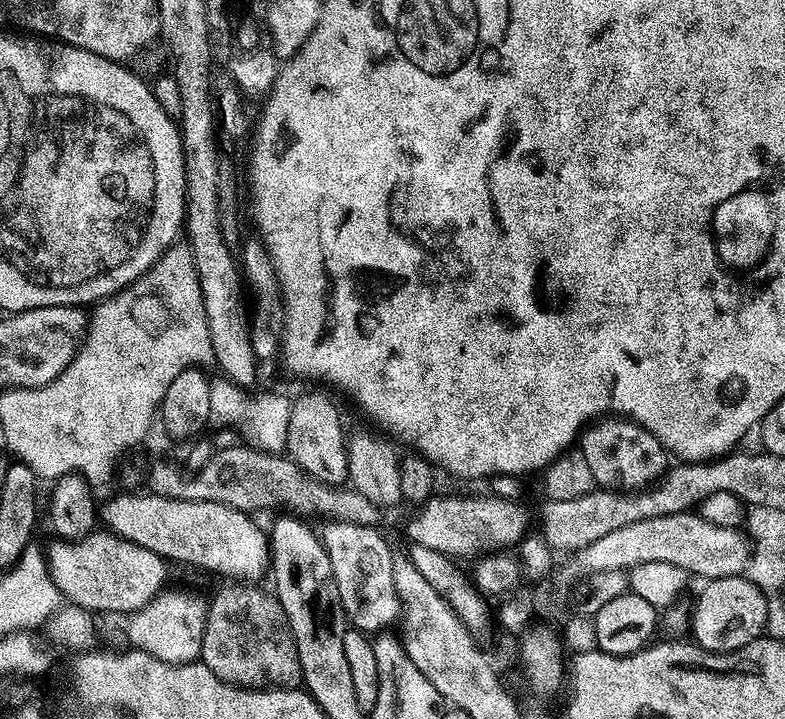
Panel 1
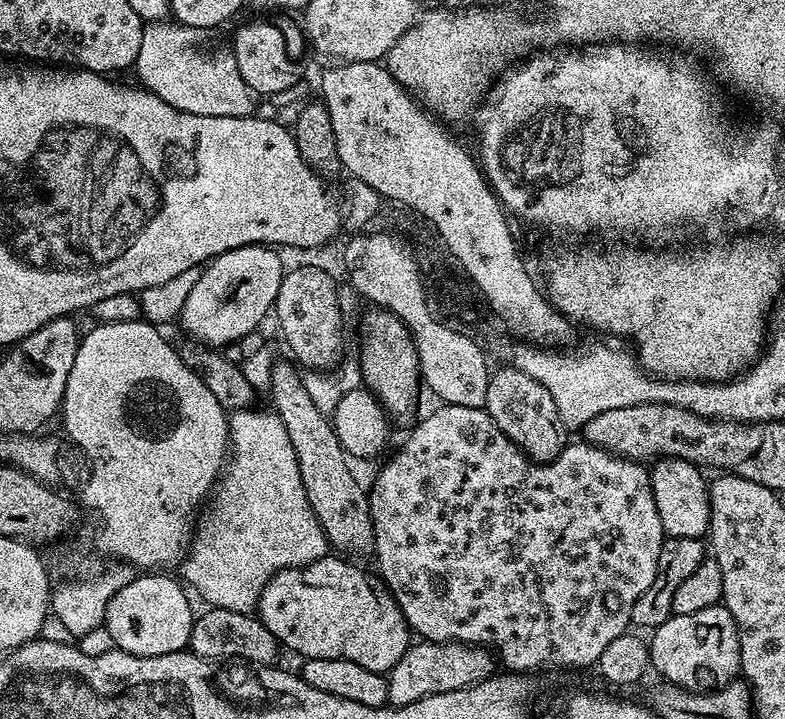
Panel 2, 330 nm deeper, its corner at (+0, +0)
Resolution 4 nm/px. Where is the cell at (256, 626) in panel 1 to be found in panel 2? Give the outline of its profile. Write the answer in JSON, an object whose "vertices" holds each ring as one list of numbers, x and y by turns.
{"vertices":[[209,607,192,621,192,633,188,648,204,660,217,662,247,662,252,666,272,666,277,663,276,648,278,641,270,630,255,615,238,610]]}

